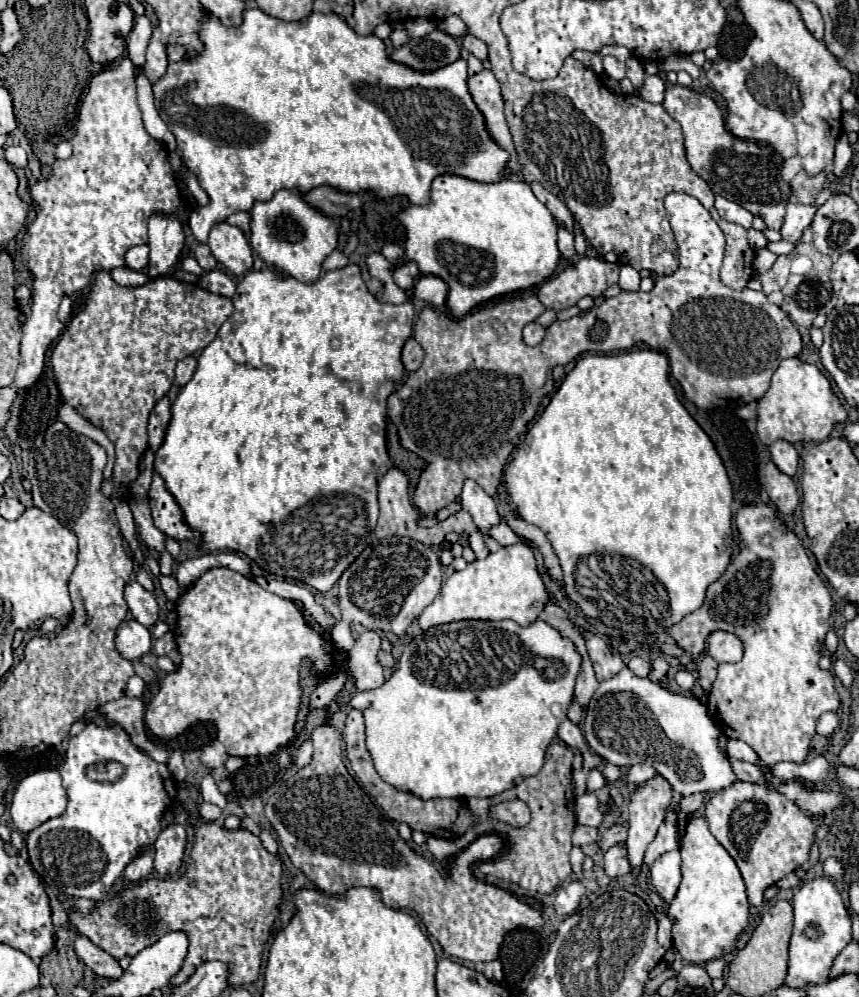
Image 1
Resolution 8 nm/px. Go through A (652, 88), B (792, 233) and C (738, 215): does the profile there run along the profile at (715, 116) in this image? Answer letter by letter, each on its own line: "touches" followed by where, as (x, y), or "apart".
A: touches (664, 94)
B: touches (784, 214)
C: touches (736, 203)

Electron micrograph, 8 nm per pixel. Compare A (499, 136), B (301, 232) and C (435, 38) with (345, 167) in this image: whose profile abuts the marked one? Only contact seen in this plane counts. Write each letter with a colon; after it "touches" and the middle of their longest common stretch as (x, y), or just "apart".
A: touches (486, 128)
B: touches (275, 193)
C: touches (422, 71)

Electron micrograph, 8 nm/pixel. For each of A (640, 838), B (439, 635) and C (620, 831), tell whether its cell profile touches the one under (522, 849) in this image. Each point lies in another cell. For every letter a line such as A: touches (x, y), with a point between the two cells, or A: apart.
A: apart
B: touches (519, 781)
C: apart

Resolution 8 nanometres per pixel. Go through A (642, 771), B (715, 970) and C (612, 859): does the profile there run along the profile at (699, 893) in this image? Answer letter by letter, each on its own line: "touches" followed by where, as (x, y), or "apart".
A: apart
B: touches (711, 960)
C: apart

